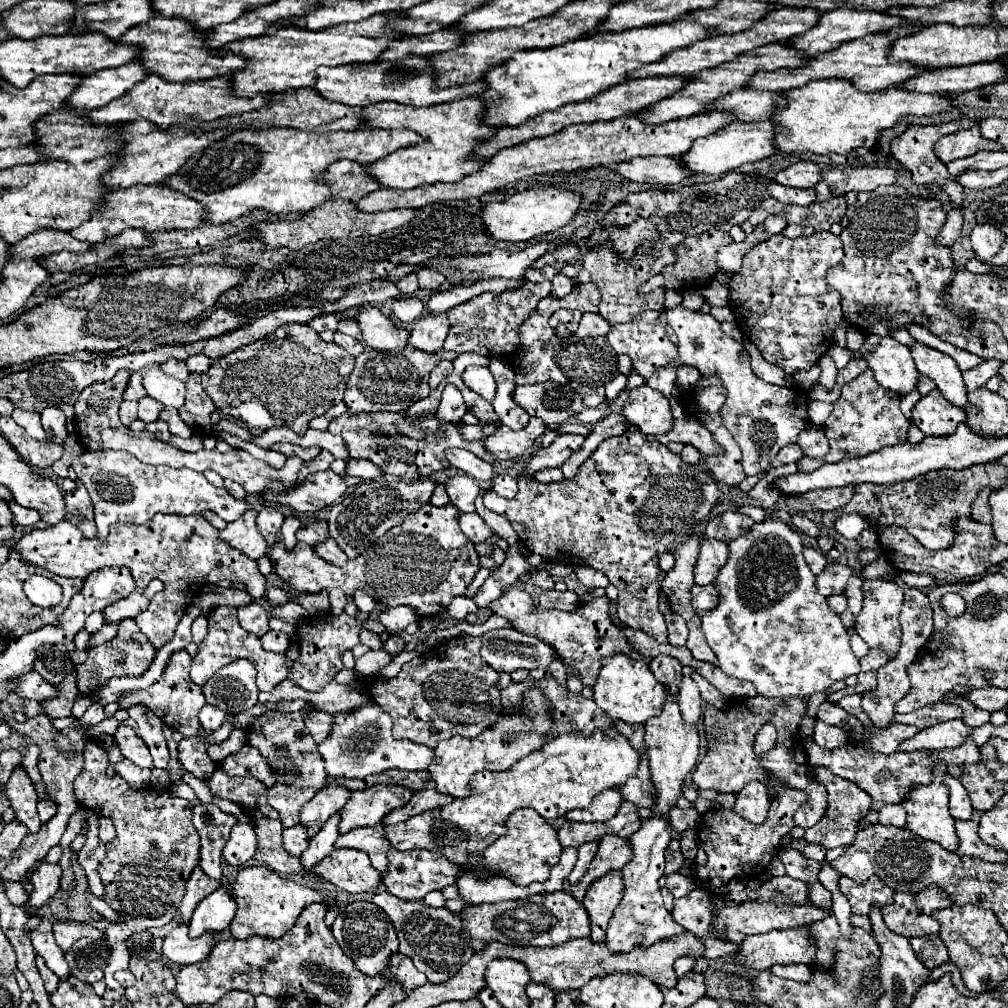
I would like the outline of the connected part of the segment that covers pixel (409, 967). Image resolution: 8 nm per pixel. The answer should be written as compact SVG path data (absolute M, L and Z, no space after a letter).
M396 952L394 954L394 962L392 962L392 968L388 968L388 972L384 972L386 978L396 978L400 984L404 984L404 988L408 990L414 990L418 986L424 986L428 980L422 972L418 972L412 964L412 960L408 960L408 956Z

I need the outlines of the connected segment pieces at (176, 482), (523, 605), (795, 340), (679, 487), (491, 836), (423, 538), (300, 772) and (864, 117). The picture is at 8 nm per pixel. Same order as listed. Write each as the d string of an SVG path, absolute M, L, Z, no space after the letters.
M126 450L84 452L72 462L72 468L76 470L78 480L84 482L92 498L98 526L98 540L104 540L108 536L108 528L114 522L144 524L158 512L190 516L200 514L204 510L212 510L226 522L234 522L246 510L252 508L248 502L230 496L224 488L212 486L200 472L188 468L176 470L170 466L144 464Z
M520 588L520 632L536 636L540 640L544 640L546 644L550 644L558 658L568 664L574 666L578 670L578 674L582 676L582 682L592 686L598 678L600 672L600 662L604 656L612 656L612 654L630 654L630 644L626 640L626 636L622 634L620 628L616 628L608 616L608 606L610 600L606 596L602 598L594 598L588 604L578 606L576 610L564 614L562 610L546 610L540 606L532 604L530 594Z
M814 232L808 238L800 236L794 240L776 234L760 242L744 256L742 268L732 276L728 284L730 308L736 316L738 326L742 328L742 334L752 344L756 344L764 360L780 366L786 374L794 374L796 370L808 370L810 366L818 364L820 356L824 356L828 348L834 344L832 338L834 330L842 322L842 308L840 308L840 294L828 286L826 274L830 268L838 266L842 258L844 258L842 240L832 232Z
M632 424L632 428L628 428L622 436L612 436L608 440L604 440L596 452L580 466L578 474L572 480L562 480L562 482L552 482L552 484L540 484L536 480L532 480L532 484L522 484L518 494L514 498L500 498L496 496L492 490L488 490L484 494L484 506L490 508L492 512L504 516L512 528L516 530L520 542L524 548L528 548L534 554L544 556L546 562L564 562L570 566L580 566L580 564L588 564L600 572L604 572L610 578L610 584L614 584L618 588L618 618L622 624L632 626L632 628L640 628L644 630L648 636L652 636L656 642L666 644L668 636L666 636L666 624L664 624L664 616L658 612L658 594L660 594L660 584L658 584L658 574L660 574L660 566L658 566L658 556L664 552L674 552L680 544L684 544L684 540L688 540L690 536L700 532L700 526L704 526L710 520L710 512L712 508L718 504L718 500L722 498L722 488L720 484L712 478L712 474L702 466L702 464L688 464L682 460L680 454L674 454L672 450L668 450L668 446L658 444L656 440L646 440L640 432L640 428L636 428Z
M600 730L592 732L590 736L586 732L568 732L568 734L552 738L544 748L540 748L540 752L532 752L532 754L520 758L508 770L502 770L502 772L490 772L490 770L476 772L470 780L470 784L472 784L472 794L470 796L466 796L462 800L456 798L452 804L446 804L442 808L436 808L436 810L422 812L422 814L412 816L410 820L400 822L396 826L384 826L384 836L390 840L390 844L394 848L426 848L430 852L444 854L450 862L454 862L460 868L460 874L456 878L458 894L466 902L472 902L472 904L492 902L492 904L496 904L496 902L506 902L506 900L528 898L532 894L542 894L542 892L552 894L552 892L562 890L564 880L572 872L578 857L576 848L564 848L562 858L552 868L550 878L544 884L530 884L530 886L516 886L512 880L508 880L504 876L492 874L488 870L474 870L474 866L470 864L470 854L482 854L484 848L488 848L488 844L492 844L494 840L504 836L506 834L506 818L512 812L516 812L520 808L534 808L542 818L554 820L554 818L564 816L568 810L588 808L592 798L598 796L600 792L626 784L626 780L636 774L638 766L640 766L640 754L630 746L630 740L622 734L612 738L612 736L606 736Z
M428 502L420 512L408 516L404 524L394 526L380 536L380 540L376 540L376 544L372 544L364 554L356 556L356 560L348 560L346 566L326 562L310 544L304 542L298 542L294 550L288 552L279 532L285 517L272 506L262 506L256 524L268 540L268 558L274 562L276 574L286 580L290 588L312 594L340 588L346 596L352 596L354 590L364 590L388 608L404 604L414 608L418 616L434 616L446 610L454 596L466 594L468 584L480 568L480 556L474 544L460 530L458 516L460 510L454 504L436 508Z
M306 706L298 712L280 712L270 710L260 718L254 718L250 724L250 744L260 750L266 762L272 766L276 782L268 788L268 804L278 810L282 826L290 828L300 822L302 806L328 784L328 774L324 768L324 760L318 752L318 744L308 734L304 720L314 708Z
M814 80L804 88L788 90L792 108L772 116L778 122L778 148L786 154L814 152L814 154L848 154L850 148L872 148L882 130L900 122L902 116L936 116L954 108L948 94L920 94L904 88L888 88L880 92L862 92L850 80Z

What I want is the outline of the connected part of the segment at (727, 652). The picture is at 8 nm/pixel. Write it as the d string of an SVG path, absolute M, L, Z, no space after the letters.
M766 520L762 524L754 524L746 536L740 536L740 540L732 540L730 546L730 558L728 562L720 568L718 576L716 576L716 582L714 582L714 588L718 590L718 606L708 610L704 616L702 616L702 632L706 636L706 642L708 646L712 648L712 652L716 654L718 658L718 666L728 674L728 676L744 676L748 674L748 682L752 682L758 690L760 696L766 696L766 698L788 698L788 696L810 696L812 692L822 692L826 690L828 686L832 686L836 680L842 680L850 674L860 674L860 660L854 656L852 648L850 648L850 636L848 636L848 630L844 628L840 616L836 612L830 610L830 606L826 604L826 598L820 596L814 588L814 574L812 570L808 568L808 564L804 562L804 556L802 556L802 538L796 530L792 530L788 524L780 522L780 520Z

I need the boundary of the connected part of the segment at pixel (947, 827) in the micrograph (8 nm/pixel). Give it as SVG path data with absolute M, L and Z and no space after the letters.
M944 762L934 764L932 768L932 782L928 786L916 786L912 788L906 798L900 802L904 806L904 810L908 812L908 824L906 828L912 830L914 834L926 838L926 840L934 840L938 844L942 844L946 850L956 850L956 830L954 830L954 818L950 816L950 808L948 808L948 786L942 782L948 776L948 766Z

